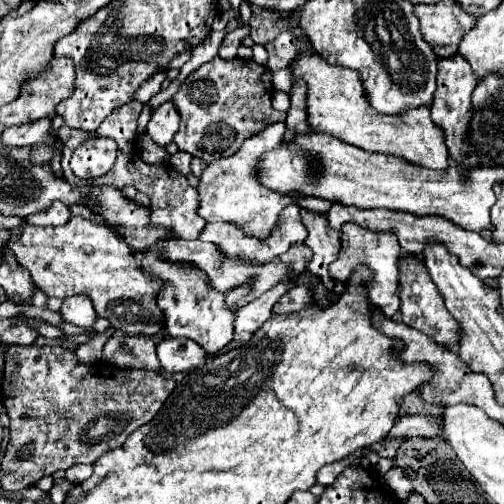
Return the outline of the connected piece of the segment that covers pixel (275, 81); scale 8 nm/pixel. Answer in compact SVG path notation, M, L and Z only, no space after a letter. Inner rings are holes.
M288 68L281 69L272 74L272 84L276 90L289 94L292 86L291 73Z

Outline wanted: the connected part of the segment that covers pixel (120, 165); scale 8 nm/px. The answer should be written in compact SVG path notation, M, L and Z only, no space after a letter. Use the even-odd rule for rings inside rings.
M130 100L128 104L116 108L102 124L100 124L100 136L112 136L118 144L118 156L116 156L116 164L112 166L112 172L96 178L90 182L90 186L114 186L114 188L124 188L124 186L134 186L138 192L144 192L150 196L152 204L152 214L150 220L154 224L162 224L168 226L172 232L176 232L176 236L180 238L198 238L202 228L206 226L206 222L196 214L198 210L198 192L186 182L186 178L176 172L172 166L162 164L162 166L150 166L140 158L140 152L136 148L136 144L130 142L130 138L136 134L136 116L140 116L142 112L142 102L138 100Z

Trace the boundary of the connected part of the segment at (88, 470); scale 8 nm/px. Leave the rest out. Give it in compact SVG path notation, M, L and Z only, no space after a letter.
M76 464L72 468L66 470L66 480L72 482L72 484L80 484L84 482L86 478L90 478L92 474L92 466L86 466L86 464Z

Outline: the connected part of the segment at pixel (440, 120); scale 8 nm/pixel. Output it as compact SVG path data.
M450 56L438 62L438 88L434 92L434 102L432 102L432 120L444 130L446 134L446 144L450 150L452 160L468 170L480 166L480 156L466 156L468 154L468 140L464 140L464 132L468 132L468 120L472 120L472 92L476 88L476 76L472 68L468 68L468 62L464 58Z

